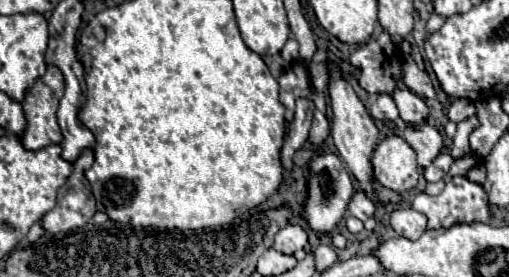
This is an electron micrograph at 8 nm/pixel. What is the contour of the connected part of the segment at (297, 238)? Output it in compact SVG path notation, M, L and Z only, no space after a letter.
M286 226L276 234L274 248L282 254L294 254L300 248L308 248L308 236L302 226Z

